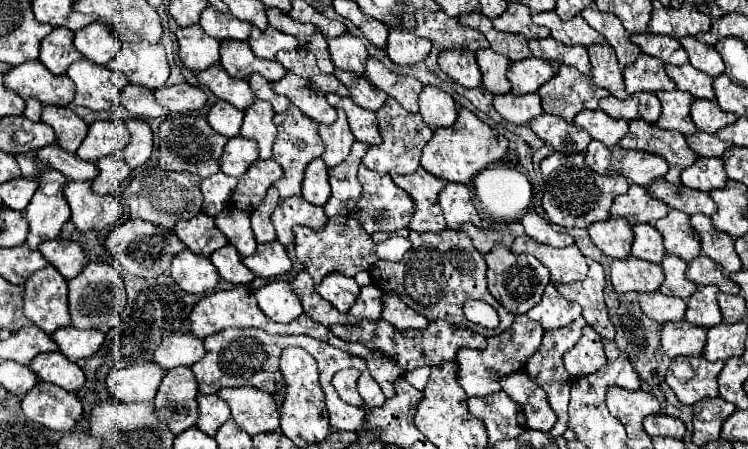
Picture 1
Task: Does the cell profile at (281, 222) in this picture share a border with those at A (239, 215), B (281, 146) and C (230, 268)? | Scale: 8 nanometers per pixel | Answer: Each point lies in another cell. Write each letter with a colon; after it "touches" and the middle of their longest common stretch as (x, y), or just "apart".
A: apart
B: touches (290, 196)
C: apart

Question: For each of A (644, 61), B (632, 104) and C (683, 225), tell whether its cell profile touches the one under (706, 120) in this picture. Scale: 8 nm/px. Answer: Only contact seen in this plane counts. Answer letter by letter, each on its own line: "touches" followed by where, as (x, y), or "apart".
A: apart
B: apart
C: apart

